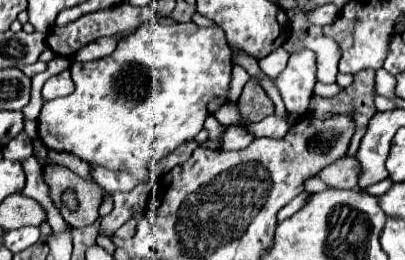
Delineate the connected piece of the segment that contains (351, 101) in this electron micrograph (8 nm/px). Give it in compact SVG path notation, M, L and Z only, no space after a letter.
M367 69L367 71L359 71L355 75L355 81L351 87L343 89L339 95L325 99L325 97L313 97L311 105L309 105L309 115L325 119L331 115L349 115L354 119L355 133L351 139L347 155L355 156L362 137L365 134L367 121L375 114L375 105L373 105L373 91L375 85L375 71Z

